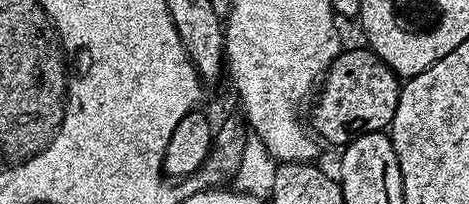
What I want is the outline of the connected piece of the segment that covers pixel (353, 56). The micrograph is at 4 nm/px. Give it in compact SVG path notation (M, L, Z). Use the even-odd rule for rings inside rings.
M344 48L339 57L331 61L321 82L319 98L317 93L311 109L311 121L309 117L310 128L320 142L346 147L360 133L384 132L397 111L400 78L370 48L362 48Z

